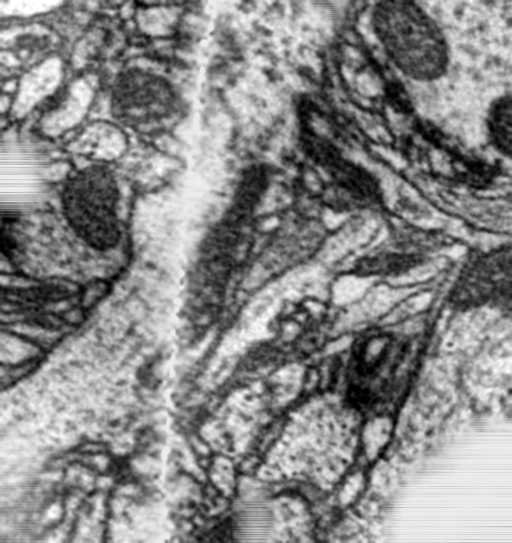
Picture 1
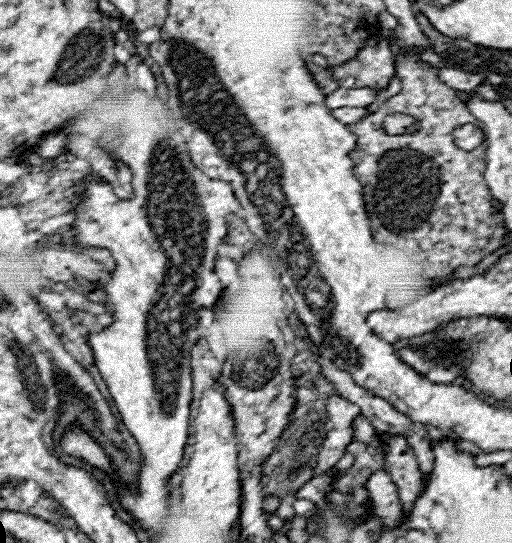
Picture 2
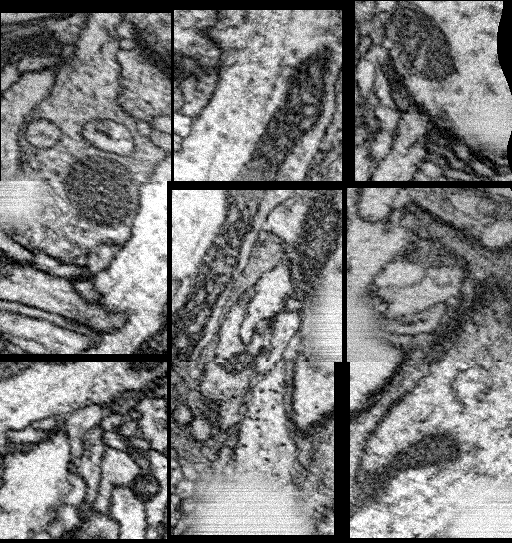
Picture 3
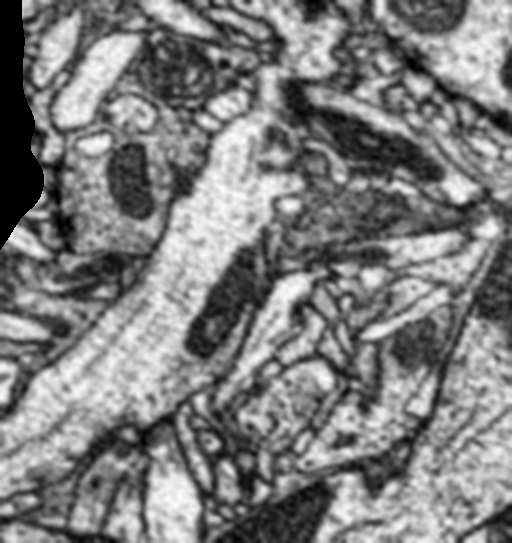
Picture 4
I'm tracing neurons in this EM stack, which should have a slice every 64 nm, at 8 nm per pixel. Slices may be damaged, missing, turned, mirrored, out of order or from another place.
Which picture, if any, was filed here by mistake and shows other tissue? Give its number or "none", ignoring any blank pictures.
none

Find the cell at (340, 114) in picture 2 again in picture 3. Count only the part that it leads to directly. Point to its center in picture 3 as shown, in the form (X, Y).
(164, 140)

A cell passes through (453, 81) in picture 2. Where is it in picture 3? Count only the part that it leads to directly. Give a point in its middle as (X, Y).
(29, 63)

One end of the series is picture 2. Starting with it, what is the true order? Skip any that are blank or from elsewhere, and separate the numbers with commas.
2, 3, 1, 4

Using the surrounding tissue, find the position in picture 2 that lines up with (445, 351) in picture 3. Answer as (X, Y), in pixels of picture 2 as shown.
(65, 331)

